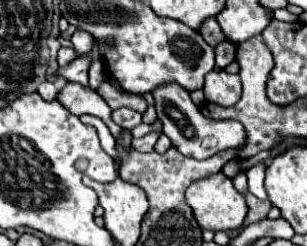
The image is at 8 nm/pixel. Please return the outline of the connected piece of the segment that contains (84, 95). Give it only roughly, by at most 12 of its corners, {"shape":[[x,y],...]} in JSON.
{"shape":[[77,83],[59,91],[59,101],[73,115],[103,119],[115,140],[123,131],[111,121],[111,109],[97,91]]}

